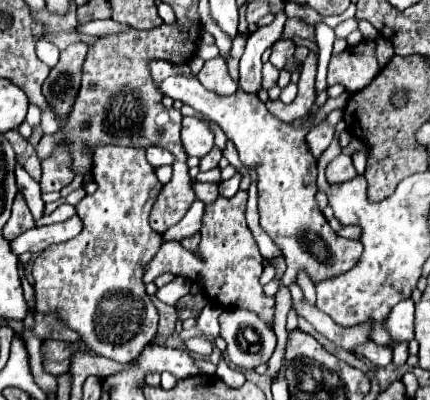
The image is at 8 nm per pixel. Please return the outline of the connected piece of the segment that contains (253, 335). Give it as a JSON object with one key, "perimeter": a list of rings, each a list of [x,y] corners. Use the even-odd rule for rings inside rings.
{"perimeter":[[[233,309],[221,313],[221,337],[227,343],[229,359],[245,369],[267,363],[275,349],[273,327],[263,323],[253,311]]]}

